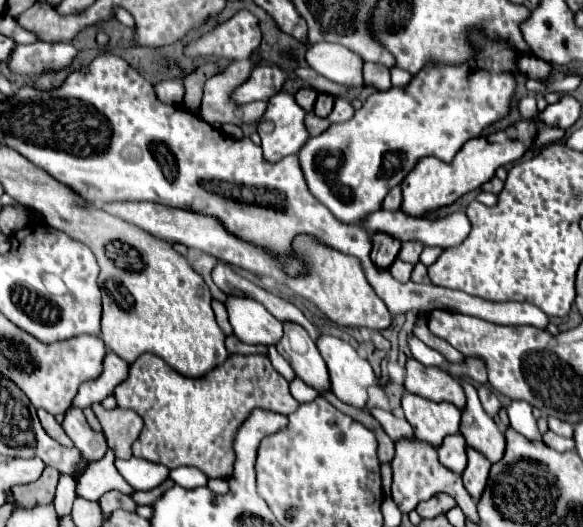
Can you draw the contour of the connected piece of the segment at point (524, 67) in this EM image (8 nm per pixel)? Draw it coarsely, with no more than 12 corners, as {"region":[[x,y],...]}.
{"region":[[518,54],[516,68],[528,78],[544,80],[552,70],[532,54]]}

